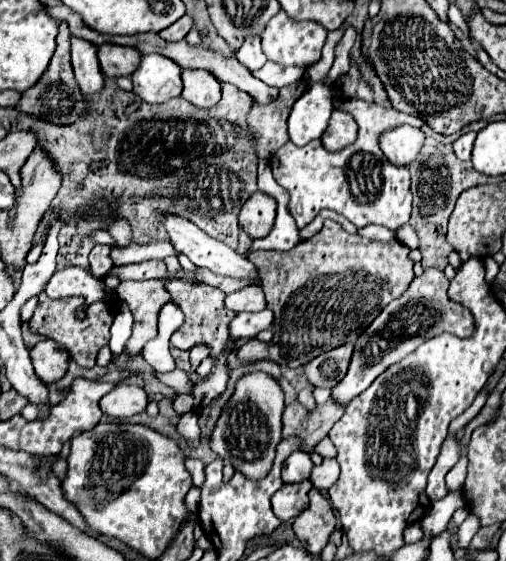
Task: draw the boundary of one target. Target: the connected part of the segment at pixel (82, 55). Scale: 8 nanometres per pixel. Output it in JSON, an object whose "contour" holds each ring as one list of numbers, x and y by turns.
{"contour":[[71,37,71,61,75,79,83,95,97,93,105,85,105,75,101,73,97,47,93,43,79,37]]}

